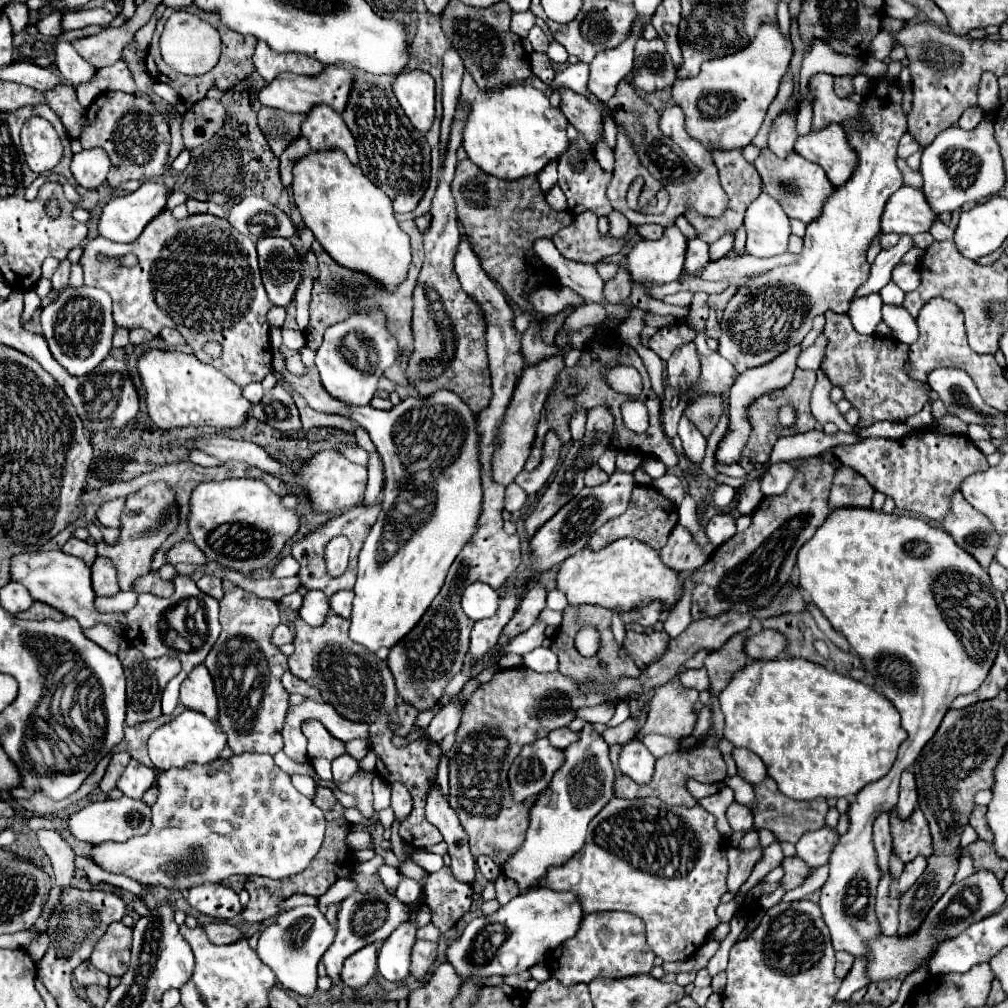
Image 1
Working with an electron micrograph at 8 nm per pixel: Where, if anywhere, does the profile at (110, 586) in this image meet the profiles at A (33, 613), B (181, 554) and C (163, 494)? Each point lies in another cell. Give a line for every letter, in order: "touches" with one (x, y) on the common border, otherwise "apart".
A: apart
B: apart
C: touches (115, 567)

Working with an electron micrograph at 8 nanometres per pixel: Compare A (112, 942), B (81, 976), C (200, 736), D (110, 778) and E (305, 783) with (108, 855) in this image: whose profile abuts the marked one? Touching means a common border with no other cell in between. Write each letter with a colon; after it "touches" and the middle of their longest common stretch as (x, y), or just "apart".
A: apart
B: apart
C: touches (188, 765)
D: apart
E: touches (298, 790)

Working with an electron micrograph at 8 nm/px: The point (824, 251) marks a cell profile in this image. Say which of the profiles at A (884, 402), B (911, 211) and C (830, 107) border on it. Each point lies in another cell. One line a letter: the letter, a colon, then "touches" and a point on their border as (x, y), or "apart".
A: touches (835, 311)
B: touches (884, 205)
C: touches (861, 114)

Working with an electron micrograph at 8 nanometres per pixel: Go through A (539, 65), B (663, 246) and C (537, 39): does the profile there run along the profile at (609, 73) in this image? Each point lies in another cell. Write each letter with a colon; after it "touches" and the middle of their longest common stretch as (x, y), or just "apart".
A: apart
B: apart
C: apart

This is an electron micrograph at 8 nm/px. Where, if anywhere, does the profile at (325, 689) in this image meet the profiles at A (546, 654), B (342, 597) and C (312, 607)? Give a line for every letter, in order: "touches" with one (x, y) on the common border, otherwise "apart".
A: apart
B: touches (339, 615)
C: touches (312, 625)

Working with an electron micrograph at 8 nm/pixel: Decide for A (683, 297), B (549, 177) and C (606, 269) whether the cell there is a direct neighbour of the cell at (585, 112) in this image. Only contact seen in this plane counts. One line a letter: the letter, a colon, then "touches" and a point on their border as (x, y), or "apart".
A: apart
B: apart
C: apart

